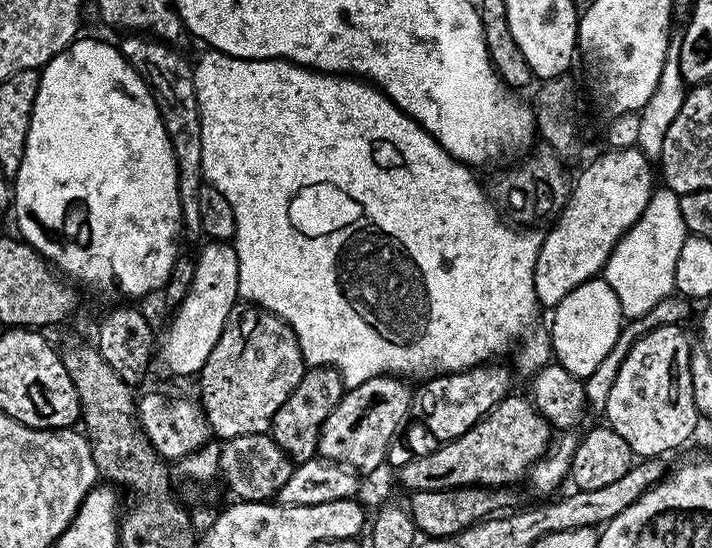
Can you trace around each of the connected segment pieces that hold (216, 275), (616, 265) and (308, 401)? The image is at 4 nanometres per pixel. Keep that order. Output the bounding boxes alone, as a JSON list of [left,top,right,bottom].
[[158,242,238,377],[602,187,688,321],[270,366,345,464]]

